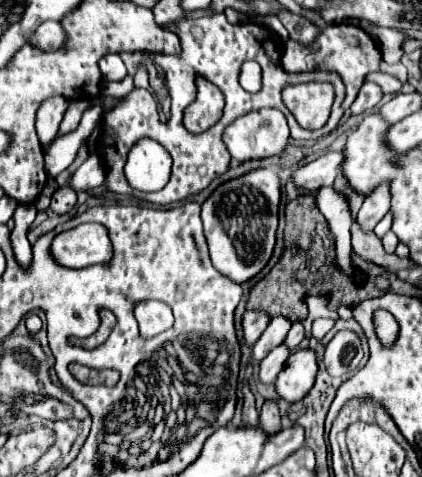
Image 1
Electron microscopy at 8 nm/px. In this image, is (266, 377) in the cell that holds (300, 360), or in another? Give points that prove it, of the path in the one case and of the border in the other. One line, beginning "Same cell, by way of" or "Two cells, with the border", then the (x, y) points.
Two cells, with the border (274, 384), (293, 351)

